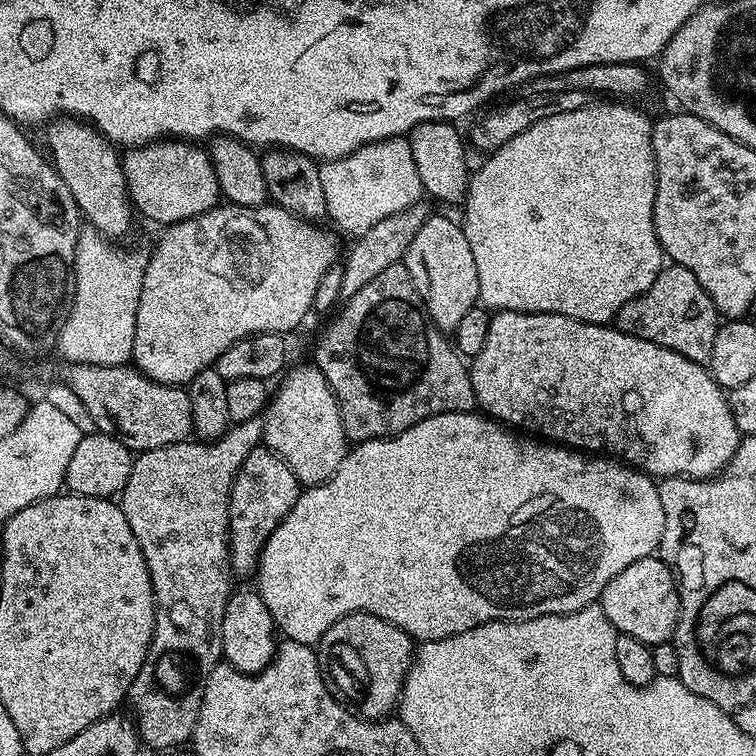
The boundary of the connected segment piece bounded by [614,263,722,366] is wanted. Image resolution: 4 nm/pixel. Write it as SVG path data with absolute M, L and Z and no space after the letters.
M669 263L660 269L658 278L640 296L626 302L616 312L615 327L620 331L646 338L646 342L654 342L658 346L666 346L682 358L690 358L690 362L708 365L710 349L714 346L714 334L718 334L722 317L716 311L714 302L706 290L702 290L702 282L690 274L681 264Z

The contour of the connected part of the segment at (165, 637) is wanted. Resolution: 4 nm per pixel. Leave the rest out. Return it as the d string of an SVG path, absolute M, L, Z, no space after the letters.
M260 416L250 418L241 424L232 424L216 440L203 441L199 438L189 438L177 444L167 444L154 450L139 453L132 461L130 478L126 478L124 491L119 493L118 503L120 509L126 514L126 522L130 522L130 530L134 530L134 538L138 538L138 546L142 546L142 558L146 558L146 570L150 570L150 582L156 599L156 621L154 634L148 647L146 658L134 678L126 697L127 703L132 703L131 715L134 717L134 727L141 745L152 748L176 748L179 744L187 745L194 734L194 726L198 722L198 714L202 710L202 698L206 690L206 682L210 678L210 670L221 663L224 651L222 650L222 618L226 614L226 602L234 591L234 573L228 562L228 499L232 493L232 483L246 458L255 448L261 447L264 439L264 422Z

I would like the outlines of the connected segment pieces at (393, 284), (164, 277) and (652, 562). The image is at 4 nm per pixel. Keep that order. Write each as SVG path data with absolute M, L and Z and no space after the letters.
M401 262L394 266L386 266L386 270L382 270L382 274L378 274L378 278L374 278L374 282L366 282L366 286L362 286L362 290L358 290L358 294L347 297L343 301L339 312L340 317L329 322L328 329L321 334L320 341L316 344L314 364L315 367L320 369L320 373L327 378L332 393L336 396L336 401L340 407L344 434L349 441L383 440L390 436L402 434L406 430L410 430L410 426L414 426L431 416L437 416L443 412L471 412L477 407L469 365L465 363L460 353L450 343L449 337L428 319L428 313L424 311L420 303L420 295L416 293L416 287L410 278L410 270L405 264Z
M224 202L194 218L186 218L177 224L167 225L161 231L164 233L161 234L160 241L157 242L156 249L152 252L152 257L148 256L144 265L142 294L138 298L138 314L134 326L131 363L146 378L150 378L154 382L187 386L194 378L194 374L202 374L202 370L213 367L216 359L222 354L226 354L226 350L230 350L230 346L234 346L234 342L259 332L288 334L291 328L298 327L312 312L314 290L318 287L322 274L326 274L328 267L337 263L338 260L338 256L336 257L337 233L335 231L327 232L326 229L320 227L324 226L317 226L311 220L304 220L301 216L290 214L285 208L279 208L277 204L271 202L260 204L257 208L247 208Z
M659 555L643 556L638 562L626 566L622 574L613 576L611 582L602 590L598 603L621 636L638 638L638 642L649 646L669 643L675 637L676 623L680 617L680 590L673 569Z

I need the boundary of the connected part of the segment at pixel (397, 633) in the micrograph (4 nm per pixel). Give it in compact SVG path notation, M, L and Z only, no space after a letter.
M351 612L349 616L343 616L326 634L318 641L318 655L323 661L322 667L325 673L330 674L331 679L337 680L340 685L335 685L334 692L341 701L347 702L365 720L378 720L389 715L388 712L397 707L400 699L400 691L404 685L404 679L408 673L408 667L412 665L414 655L414 640L407 632L403 632L398 626L386 622L369 612Z

